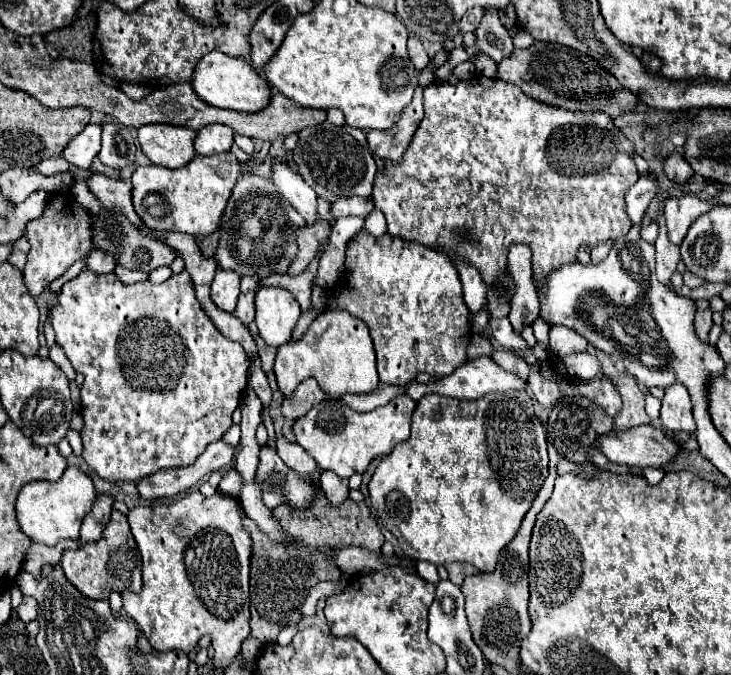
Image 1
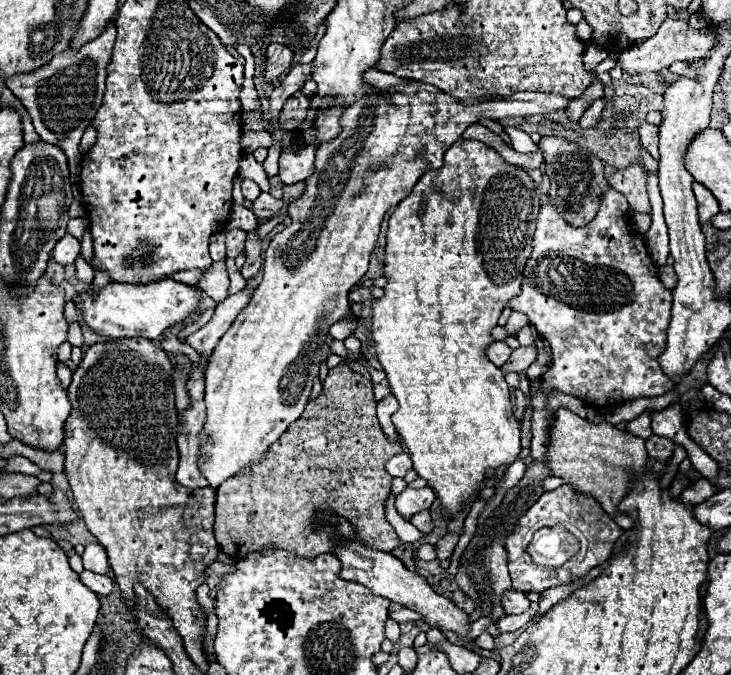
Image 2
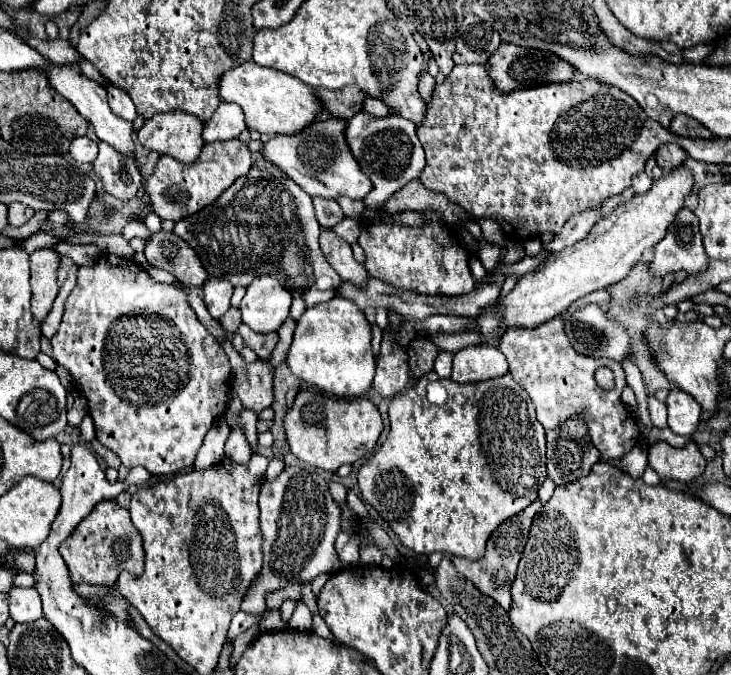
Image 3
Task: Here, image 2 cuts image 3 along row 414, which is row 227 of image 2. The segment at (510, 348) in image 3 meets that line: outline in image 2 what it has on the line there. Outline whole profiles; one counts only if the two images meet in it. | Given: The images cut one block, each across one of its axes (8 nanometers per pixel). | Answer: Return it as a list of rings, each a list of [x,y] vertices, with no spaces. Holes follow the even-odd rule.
[[[610,188],[602,198],[596,218],[582,228],[566,224],[562,214],[544,202],[536,220],[532,246],[532,256],[524,268],[522,294],[512,298],[508,306],[526,314],[538,334],[552,346],[550,370],[540,378],[544,390],[562,390],[588,406],[608,408],[626,400],[662,396],[678,384],[678,380],[666,376],[658,364],[658,356],[666,350],[672,292],[666,290],[654,274],[654,262],[650,260],[642,236],[636,234],[634,240],[630,208],[620,192]]]

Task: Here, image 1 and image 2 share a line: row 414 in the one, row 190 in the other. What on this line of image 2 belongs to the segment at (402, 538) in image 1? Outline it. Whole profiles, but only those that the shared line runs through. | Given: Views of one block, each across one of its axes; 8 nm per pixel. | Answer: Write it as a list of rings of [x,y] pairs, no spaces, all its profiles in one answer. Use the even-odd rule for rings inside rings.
[[[460,138],[446,150],[442,168],[426,172],[388,222],[382,258],[388,284],[382,288],[384,296],[372,302],[374,350],[400,404],[392,422],[410,450],[414,470],[428,480],[450,518],[478,490],[486,468],[512,464],[522,450],[504,372],[486,360],[484,350],[494,342],[490,332],[498,326],[502,310],[520,292],[538,208],[536,184],[526,170],[508,164],[484,142]]]

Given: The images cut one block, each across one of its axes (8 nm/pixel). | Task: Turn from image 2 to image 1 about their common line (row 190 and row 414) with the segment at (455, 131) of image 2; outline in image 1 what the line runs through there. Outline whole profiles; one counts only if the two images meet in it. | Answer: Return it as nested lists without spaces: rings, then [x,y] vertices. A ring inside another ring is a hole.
[[[402,394],[372,412],[354,412],[342,400],[324,400],[292,426],[296,442],[316,460],[320,470],[332,470],[340,478],[350,478],[352,472],[364,474],[368,464],[388,454],[396,444],[408,440],[410,420],[416,402]]]

